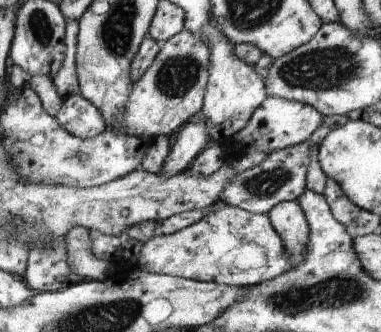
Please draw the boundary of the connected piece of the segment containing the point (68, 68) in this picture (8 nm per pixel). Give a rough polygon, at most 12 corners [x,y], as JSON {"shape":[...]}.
{"shape":[[67,20],[66,56],[52,78],[66,99],[81,94],[77,69],[80,23]]}

